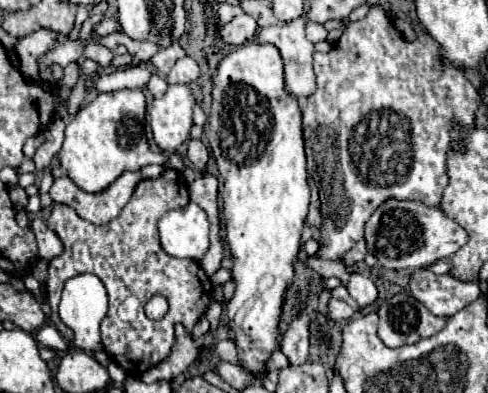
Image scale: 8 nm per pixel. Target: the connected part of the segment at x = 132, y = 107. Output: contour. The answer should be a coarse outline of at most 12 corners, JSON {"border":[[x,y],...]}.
{"border":[[141,90],[99,94],[67,122],[61,166],[85,192],[165,166]]}

